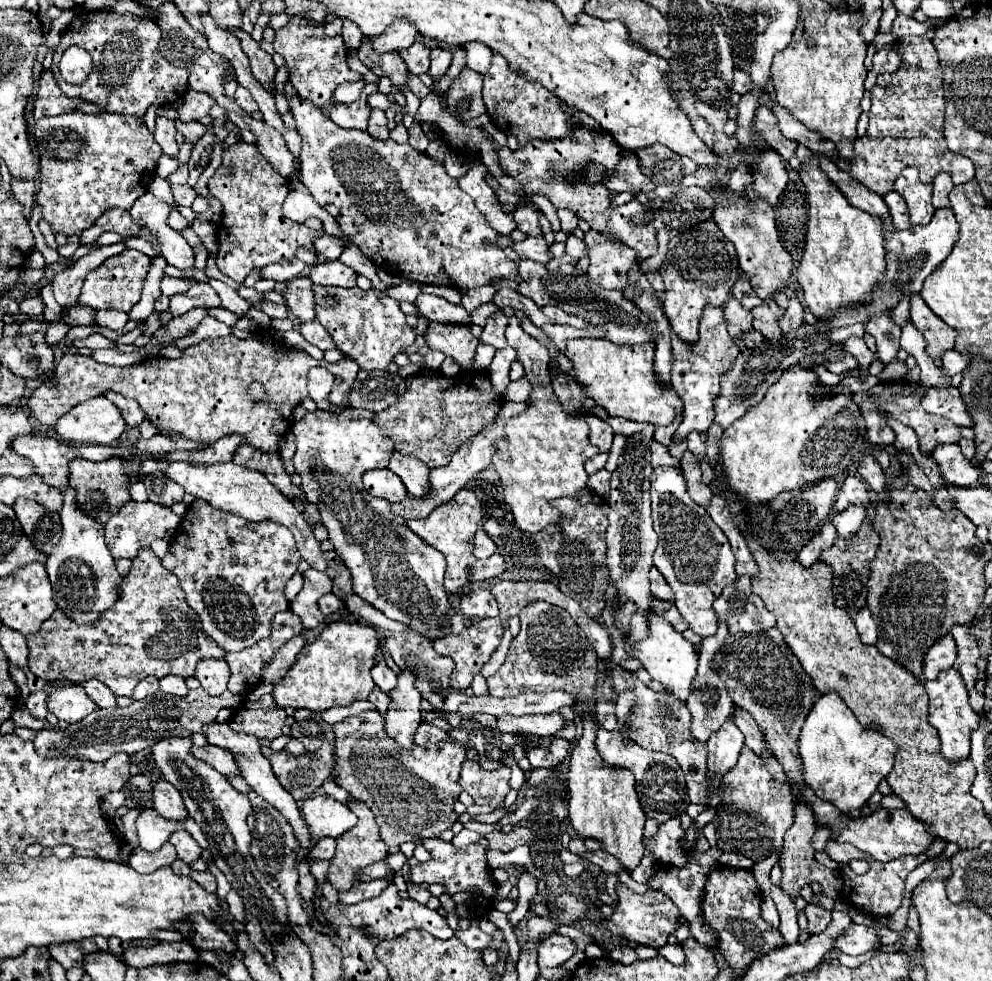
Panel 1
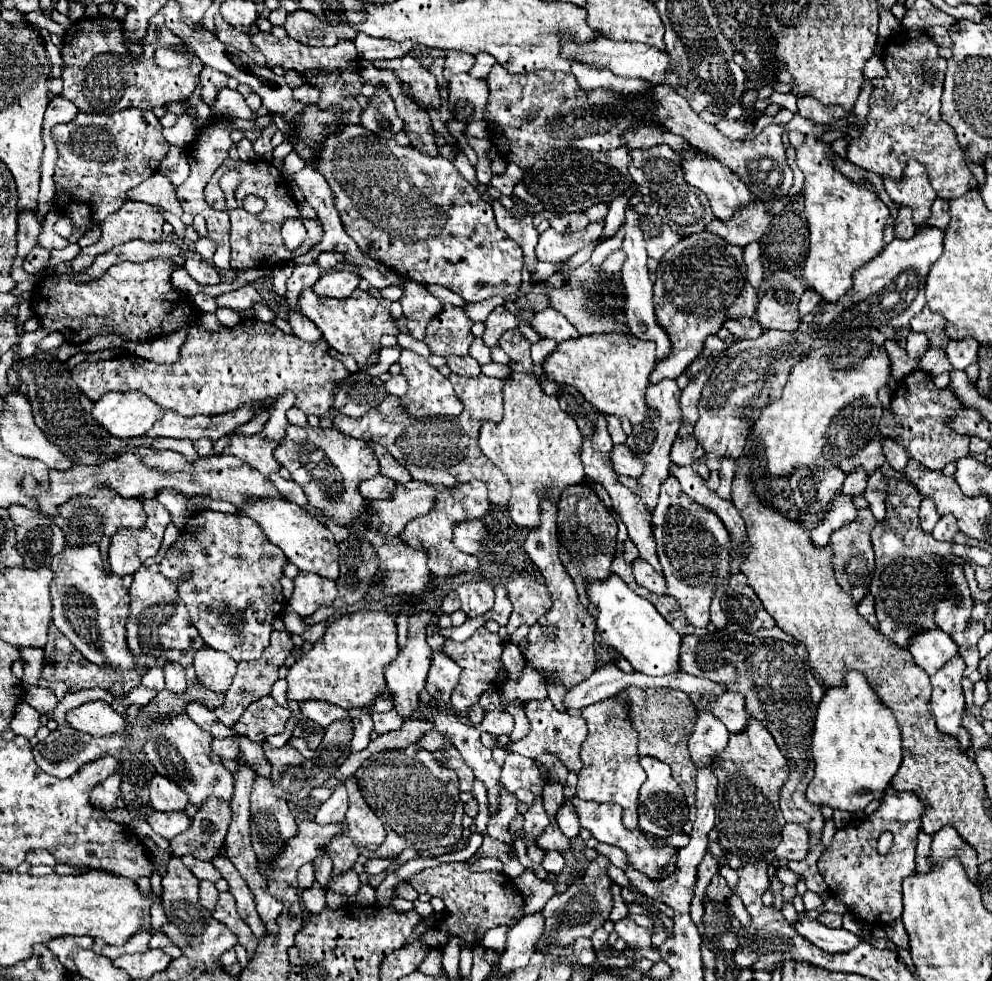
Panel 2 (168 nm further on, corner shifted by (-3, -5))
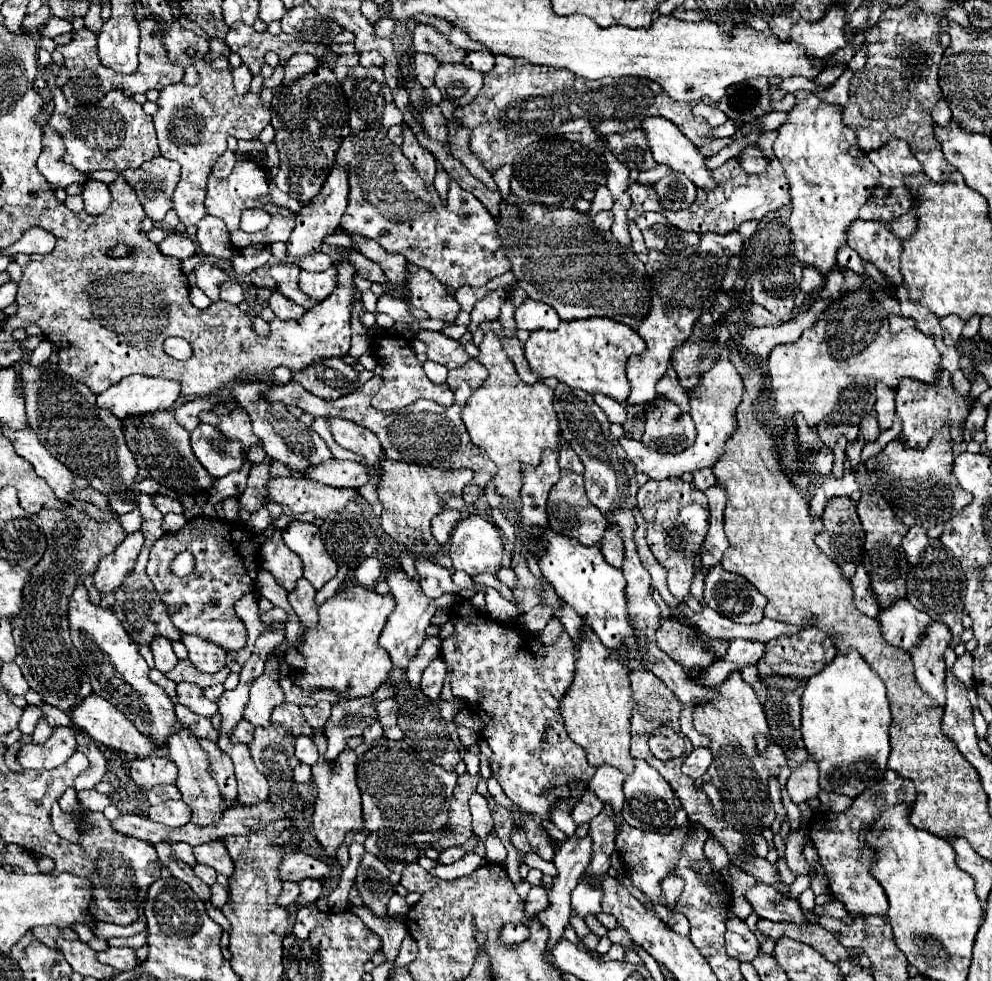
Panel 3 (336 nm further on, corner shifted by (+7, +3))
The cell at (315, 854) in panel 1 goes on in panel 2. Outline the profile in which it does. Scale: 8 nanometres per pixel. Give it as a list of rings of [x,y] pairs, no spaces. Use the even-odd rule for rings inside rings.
[[[306,863],[302,865],[302,869],[298,871],[298,887],[306,889],[314,883],[314,863]]]

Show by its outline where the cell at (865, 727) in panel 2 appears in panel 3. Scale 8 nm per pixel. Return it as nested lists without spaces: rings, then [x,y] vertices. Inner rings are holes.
[[[856,651],[836,655],[820,673],[812,675],[802,695],[802,739],[818,761],[820,787],[856,797],[882,781],[890,755],[890,721],[886,687]]]

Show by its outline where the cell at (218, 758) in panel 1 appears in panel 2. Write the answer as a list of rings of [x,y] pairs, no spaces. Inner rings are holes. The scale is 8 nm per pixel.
[[[232,737],[212,741],[212,749],[220,759],[236,759],[236,741]]]

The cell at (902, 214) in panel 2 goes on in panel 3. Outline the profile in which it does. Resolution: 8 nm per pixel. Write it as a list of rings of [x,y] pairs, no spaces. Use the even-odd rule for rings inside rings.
[[[852,221],[848,227],[848,245],[864,261],[876,265],[884,277],[892,277],[892,285],[902,285],[902,275],[898,269],[902,241],[888,231],[884,221]]]

